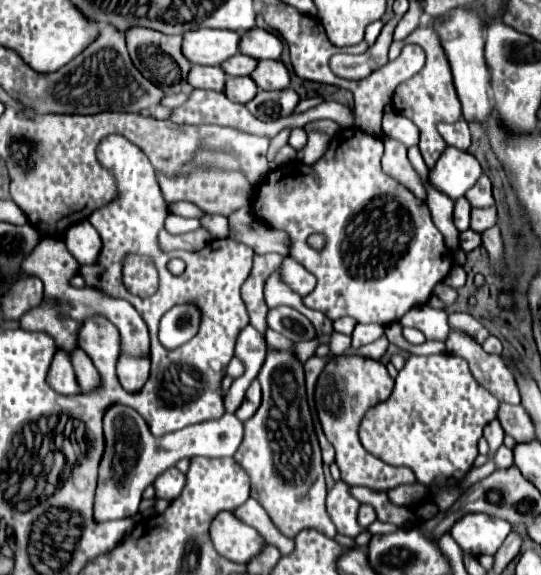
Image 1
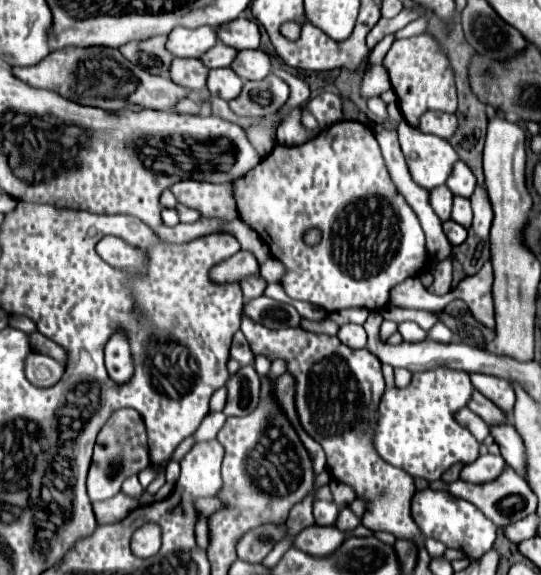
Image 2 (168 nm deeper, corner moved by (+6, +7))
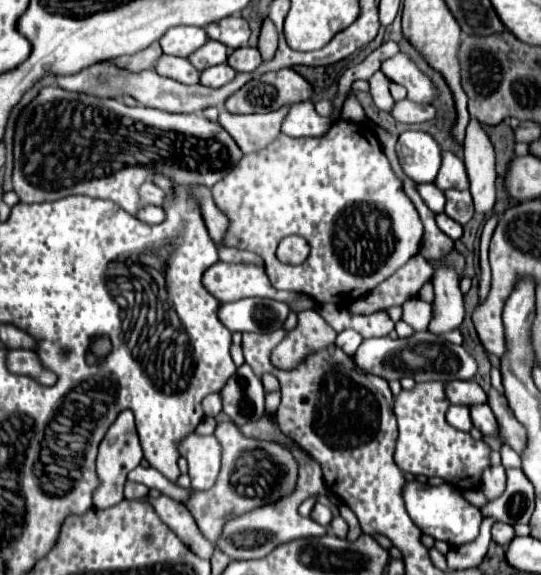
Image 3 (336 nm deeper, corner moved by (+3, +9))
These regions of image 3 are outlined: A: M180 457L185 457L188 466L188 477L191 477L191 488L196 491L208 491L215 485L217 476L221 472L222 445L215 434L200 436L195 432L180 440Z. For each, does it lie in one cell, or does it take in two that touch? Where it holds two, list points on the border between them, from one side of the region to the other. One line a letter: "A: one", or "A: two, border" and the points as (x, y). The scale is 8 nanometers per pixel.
A: one

